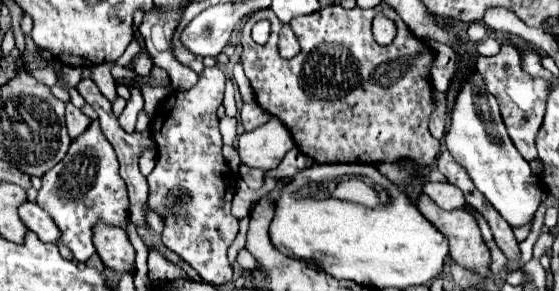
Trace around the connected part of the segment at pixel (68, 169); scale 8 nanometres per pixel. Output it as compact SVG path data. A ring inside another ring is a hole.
M97 120L91 122L85 136L73 140L65 160L51 168L43 176L43 188L39 190L37 204L51 212L55 224L61 228L61 242L65 242L79 262L89 260L95 254L93 228L103 220L105 224L119 226L127 232L129 222L129 198L123 178L119 176L119 162L105 140Z

